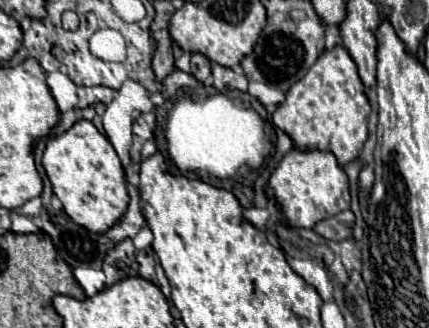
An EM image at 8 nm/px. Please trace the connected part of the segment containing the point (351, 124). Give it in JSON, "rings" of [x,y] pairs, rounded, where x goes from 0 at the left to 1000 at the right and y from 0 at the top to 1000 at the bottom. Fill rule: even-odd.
{"rings":[[[779,140],[746,165],[718,226],[695,244],[671,280],[662,311],[643,329],[634,372],[662,396],[695,457],[765,457],[802,506],[830,488],[858,427],[858,354],[867,329],[848,287],[844,244],[830,195],[802,140]]]}

